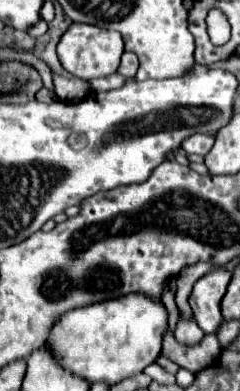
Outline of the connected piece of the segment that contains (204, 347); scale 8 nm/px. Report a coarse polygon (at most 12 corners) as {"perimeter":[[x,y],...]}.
{"perimeter":[[171,334],[163,356],[193,374],[213,366],[221,348],[217,336],[183,346]]}

